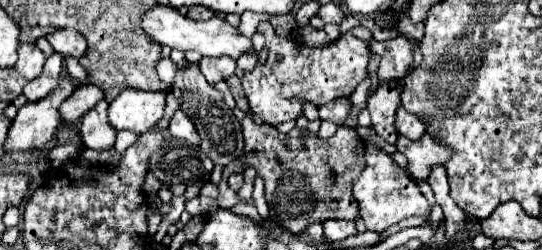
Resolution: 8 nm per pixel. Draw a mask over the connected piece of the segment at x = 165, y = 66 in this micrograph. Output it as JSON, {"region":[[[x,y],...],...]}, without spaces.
{"region":[[[163,56],[159,62],[157,62],[157,74],[161,76],[161,80],[169,86],[171,90],[171,84],[173,84],[173,76],[177,72],[177,64],[169,58],[169,56]]]}

